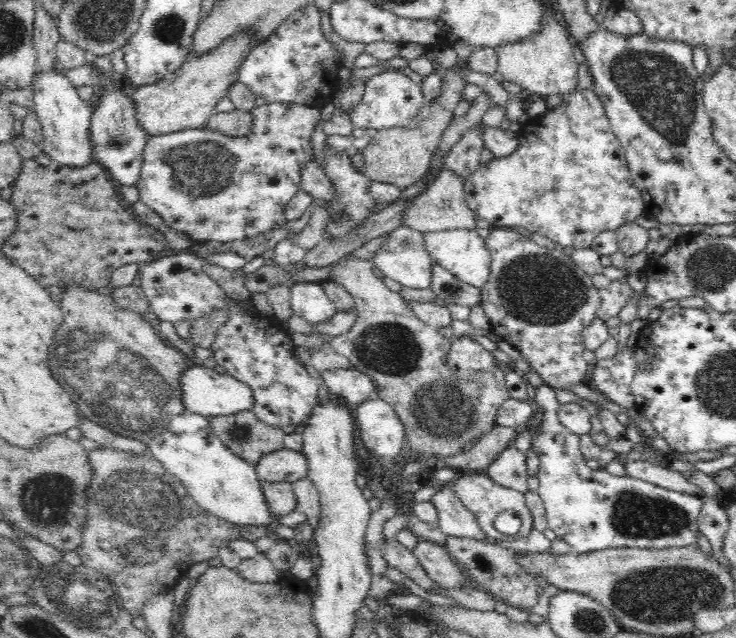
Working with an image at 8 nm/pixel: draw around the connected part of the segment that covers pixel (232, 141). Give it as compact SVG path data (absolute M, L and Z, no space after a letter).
M278 102L278 104L266 104L260 108L252 110L254 114L254 132L248 138L232 138L226 134L220 134L216 130L208 130L208 126L198 128L198 130L180 130L180 132L172 132L172 134L162 134L162 136L150 136L146 150L144 150L144 168L138 180L138 190L140 190L140 202L148 204L152 210L156 210L156 214L164 220L164 224L168 224L170 228L184 232L192 238L192 242L234 242L234 240L246 240L246 238L256 238L258 234L266 234L270 230L278 230L286 226L286 216L284 216L284 206L292 200L292 196L296 196L296 192L300 190L300 170L302 170L302 162L312 160L312 132L316 122L320 120L320 108L314 106L304 106L304 104L286 104L286 102Z

